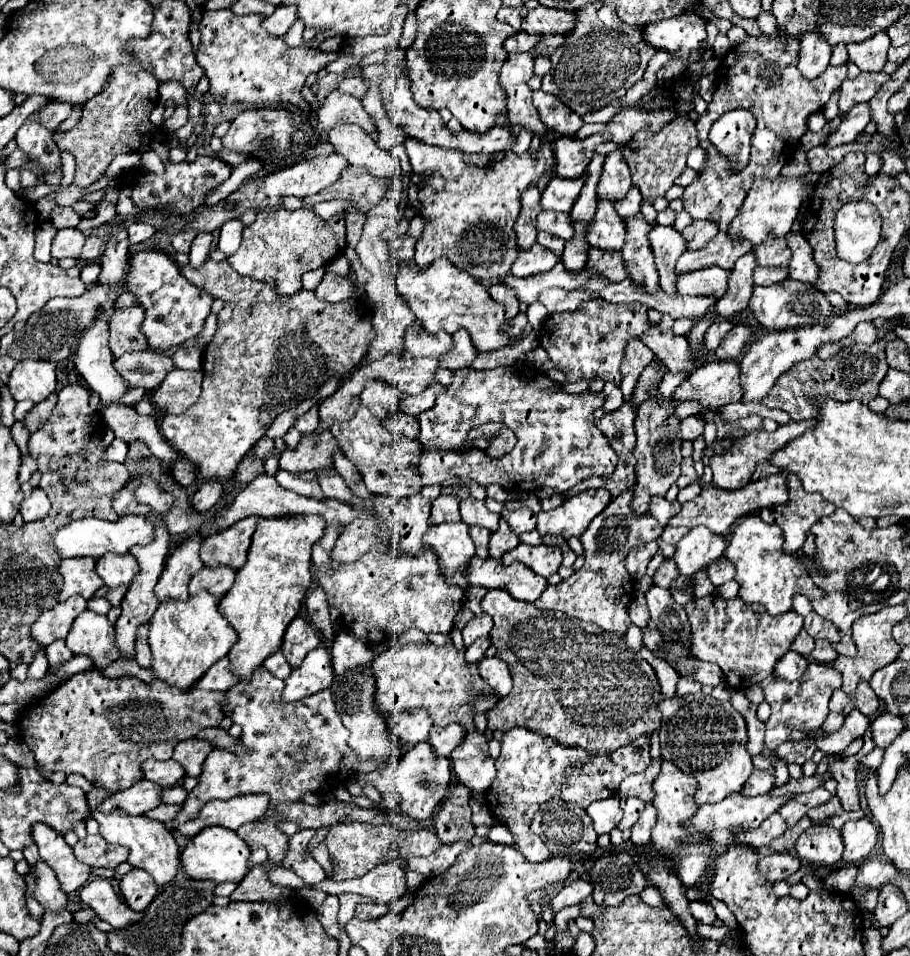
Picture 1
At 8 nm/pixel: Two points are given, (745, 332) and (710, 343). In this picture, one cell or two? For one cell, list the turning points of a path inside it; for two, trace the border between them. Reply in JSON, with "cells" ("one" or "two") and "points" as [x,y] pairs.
{"cells":"two","points":[[714,352],[719,343],[725,338],[725,335],[733,329],[736,322]]}

